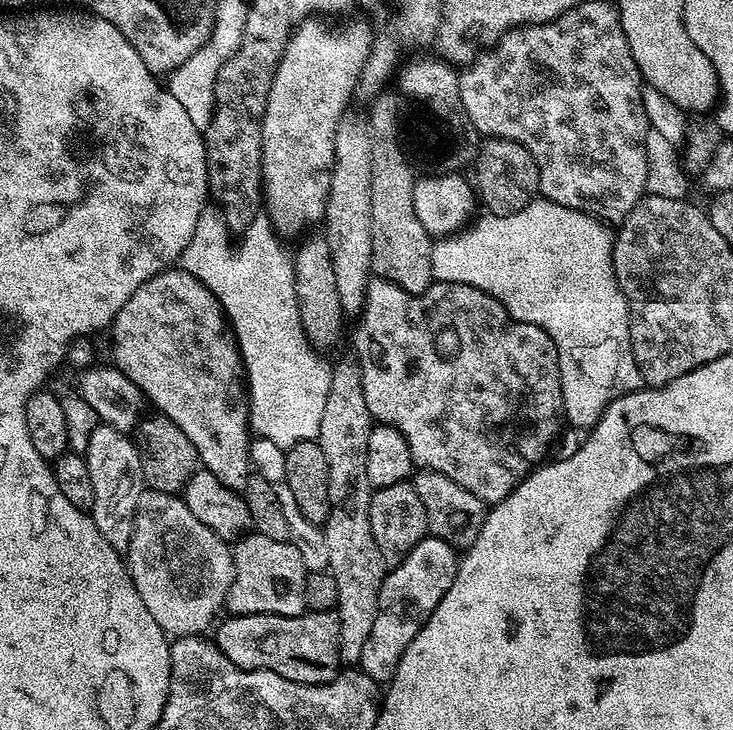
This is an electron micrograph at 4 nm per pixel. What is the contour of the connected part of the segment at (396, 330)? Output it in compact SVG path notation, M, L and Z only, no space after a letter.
M379 278L369 279L364 307L359 313L358 319L360 321L356 324L356 333L352 336L352 348L356 351L355 359L360 366L366 406L376 424L388 424L400 431L402 438L406 438L406 446L410 446L412 463L417 469L446 474L446 478L458 482L458 486L462 486L462 490L470 490L470 494L474 494L474 498L478 498L486 506L491 506L500 500L505 500L526 479L529 472L545 463L544 455L548 451L553 451L566 424L558 350L554 346L550 334L546 334L546 330L516 320L502 306L502 302L490 298L490 294L486 294L474 286L434 282L422 294L415 296L394 286L388 280Z

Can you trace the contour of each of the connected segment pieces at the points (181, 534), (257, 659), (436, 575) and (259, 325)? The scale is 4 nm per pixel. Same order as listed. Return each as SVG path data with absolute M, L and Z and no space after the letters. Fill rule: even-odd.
M145 490L138 498L134 534L130 538L130 546L126 553L126 567L146 610L150 610L154 622L162 626L165 636L175 638L207 633L212 615L219 608L223 609L228 599L234 570L232 553L229 541L214 534L210 526L202 526L202 522L198 522L198 518L190 514L190 510L179 495Z
M305 610L300 616L275 616L274 614L250 614L249 616L229 615L228 620L220 624L214 635L214 643L221 654L234 666L246 670L265 668L274 674L282 674L282 678L290 678L290 682L299 684L325 684L341 671L340 643L338 642L338 626L340 617L335 611L314 612Z
M429 534L414 546L414 550L410 550L410 554L406 554L404 561L385 575L378 594L378 614L374 617L370 636L366 638L366 646L362 646L358 665L359 671L366 673L377 685L387 685L394 678L398 662L402 662L402 654L406 654L406 646L414 642L418 630L422 630L438 602L442 602L446 590L450 590L457 563L457 549Z
M206 210L198 218L198 226L194 226L194 235L190 237L190 242L186 242L186 250L182 250L178 264L183 271L190 273L194 278L198 278L198 282L202 282L202 286L206 286L210 290L210 294L214 294L214 298L220 304L220 309L224 311L232 335L236 337L236 348L240 352L240 361L244 363L244 379L248 393L248 423L251 431L259 439L269 440L274 442L274 446L287 450L293 448L298 442L316 440L319 437L320 427L322 426L322 410L326 410L326 394L330 394L333 365L328 364L327 358L324 357L327 355L323 351L317 350L306 338L306 330L302 326L302 318L298 310L298 298L294 290L292 256L289 249L288 252L284 249L285 241L277 236L274 226L268 221L267 215L258 214L253 218L248 229L237 239L240 241L237 242L236 248L232 245L232 240L234 240L233 233L229 232L228 224L219 211Z

